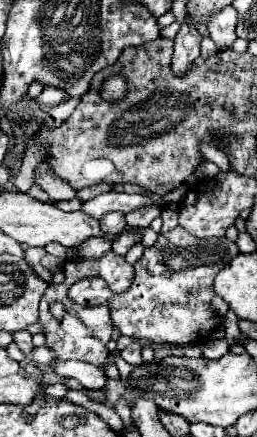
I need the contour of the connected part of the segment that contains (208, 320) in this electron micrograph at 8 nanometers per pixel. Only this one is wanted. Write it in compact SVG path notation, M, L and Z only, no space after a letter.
M175 227L167 235L161 235L151 249L145 249L143 257L133 265L135 283L131 285L131 291L112 293L102 278L91 277L77 281L69 295L79 305L111 303L111 319L121 335L147 337L153 343L199 345L205 343L221 325L219 315L215 315L209 305L215 297L211 283L237 253L237 245L227 237L195 239L191 233Z

